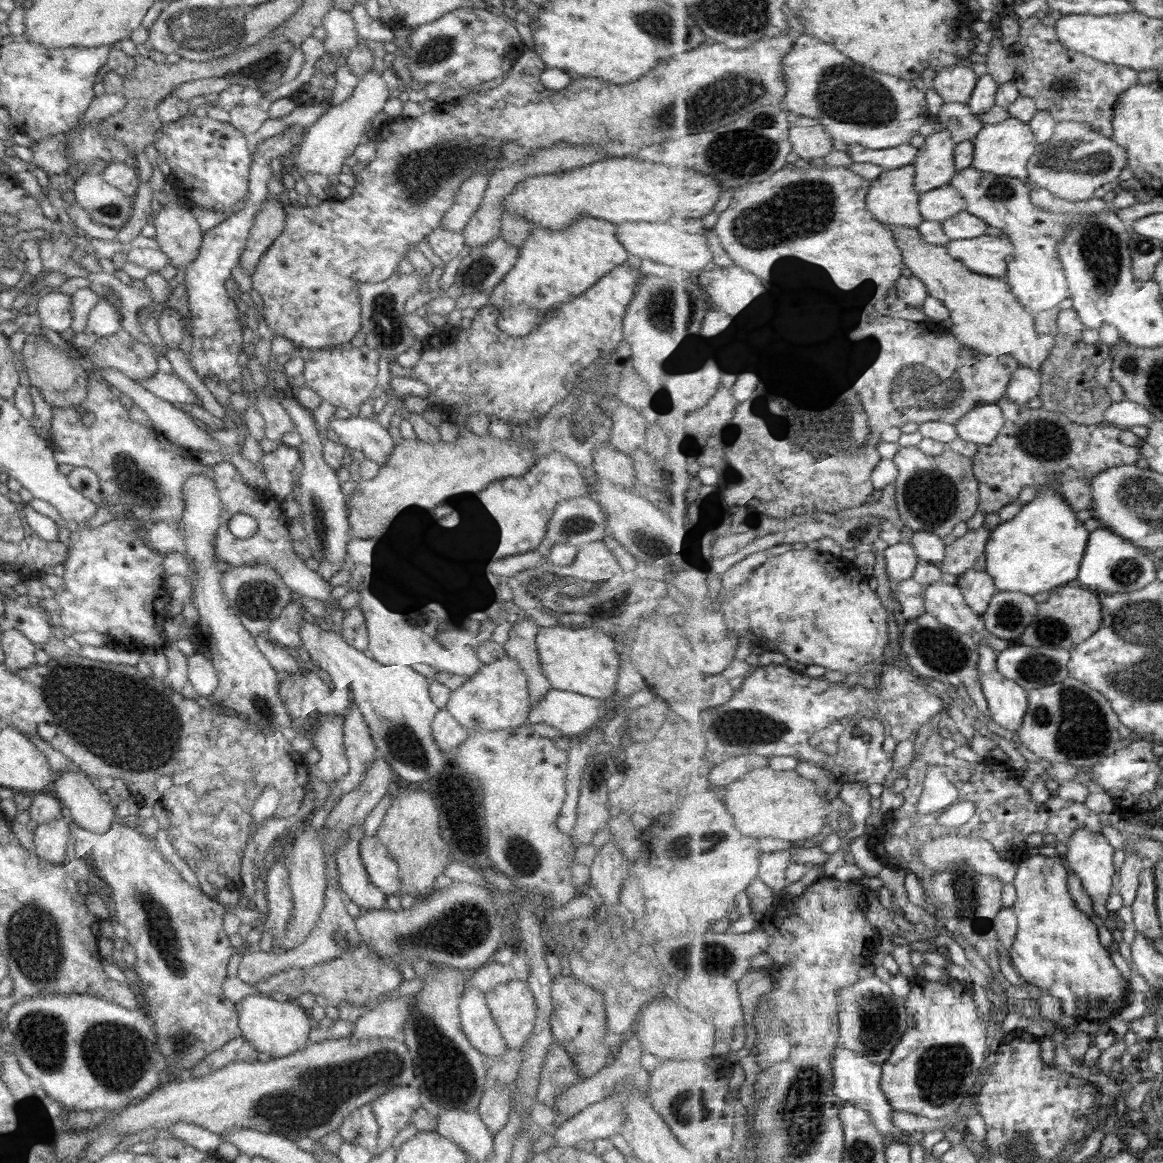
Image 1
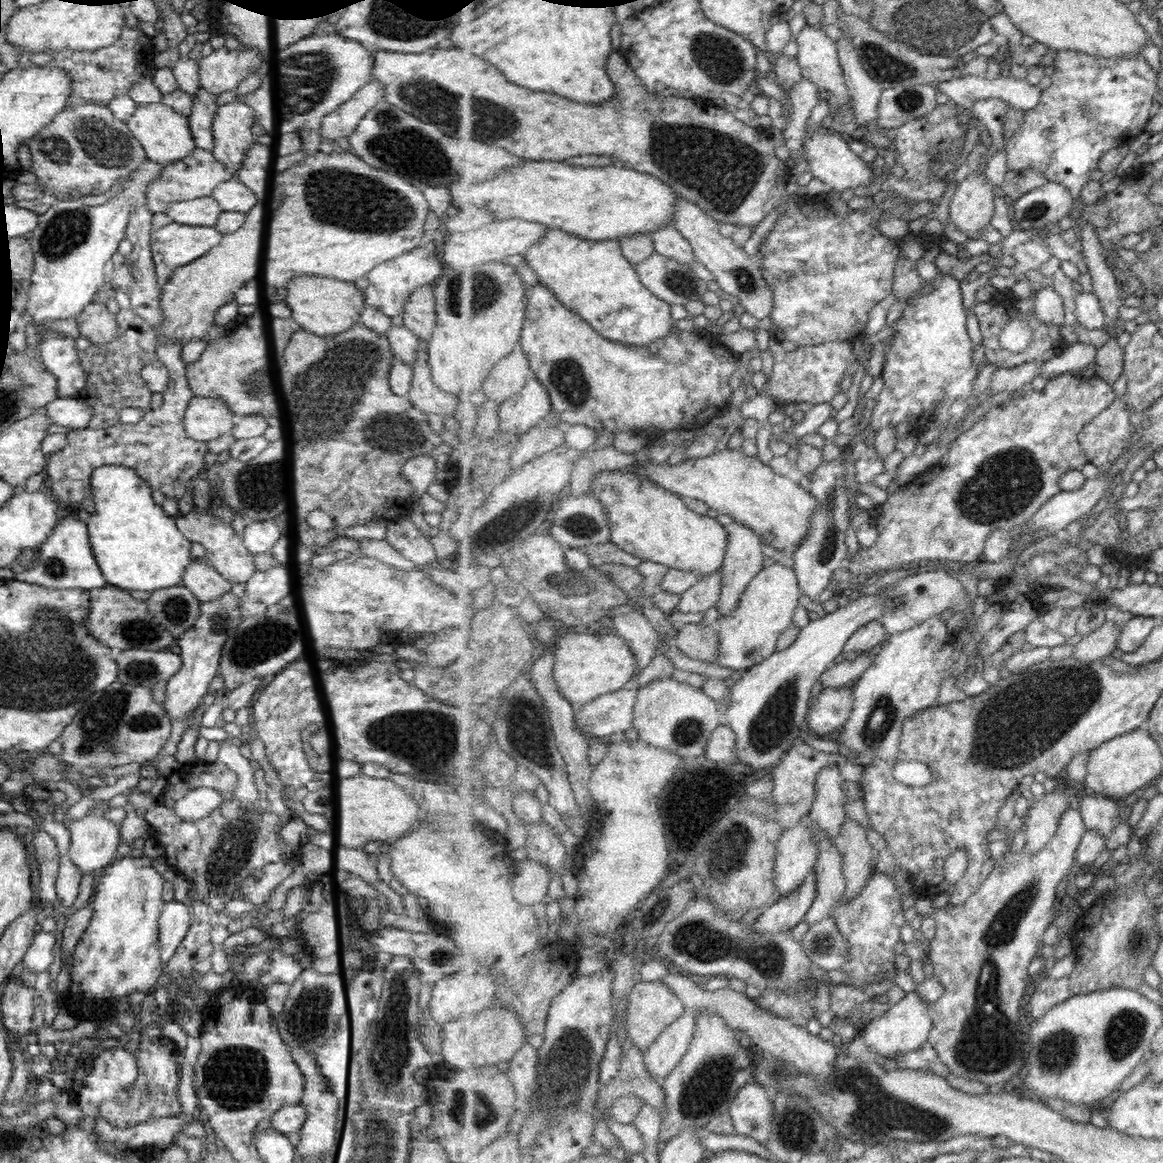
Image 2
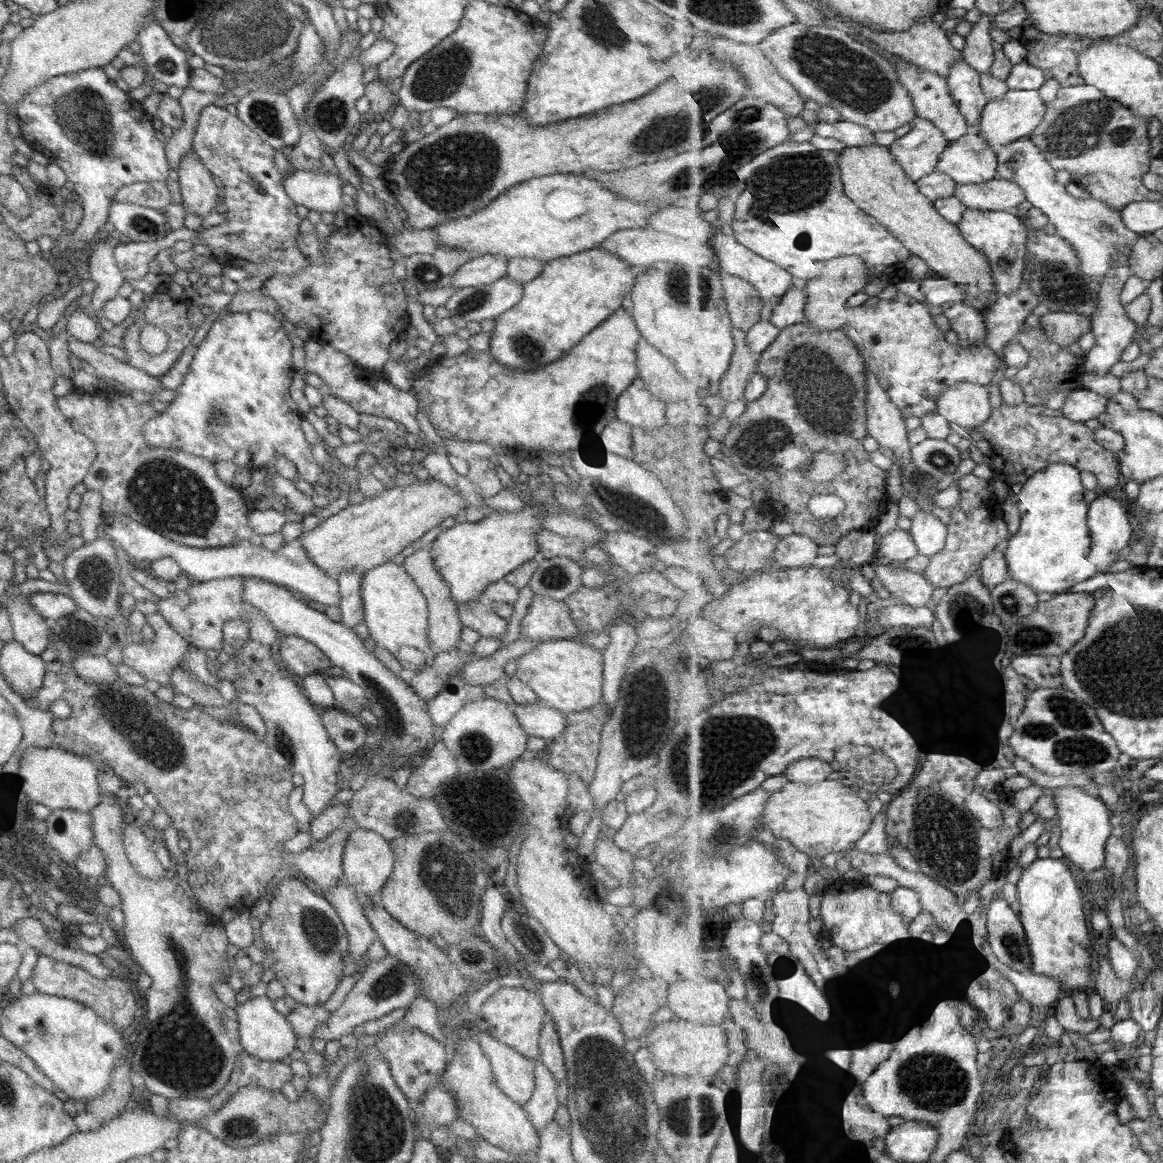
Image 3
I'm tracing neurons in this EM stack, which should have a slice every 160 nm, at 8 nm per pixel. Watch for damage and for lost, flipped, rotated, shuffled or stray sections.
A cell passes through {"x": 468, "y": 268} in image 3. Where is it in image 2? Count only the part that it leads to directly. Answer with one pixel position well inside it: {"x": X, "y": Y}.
{"x": 668, "y": 241}

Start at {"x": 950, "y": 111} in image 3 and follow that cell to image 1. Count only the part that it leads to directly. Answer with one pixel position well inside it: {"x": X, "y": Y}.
{"x": 935, "y": 165}

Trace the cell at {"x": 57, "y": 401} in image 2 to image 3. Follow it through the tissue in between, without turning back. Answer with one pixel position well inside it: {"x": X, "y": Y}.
{"x": 1082, "y": 406}

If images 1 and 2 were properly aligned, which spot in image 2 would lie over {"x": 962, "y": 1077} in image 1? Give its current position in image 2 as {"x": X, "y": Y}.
{"x": 216, "y": 1081}

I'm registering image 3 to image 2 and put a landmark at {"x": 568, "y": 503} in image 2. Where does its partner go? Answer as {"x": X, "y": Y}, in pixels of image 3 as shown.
{"x": 593, "y": 510}

